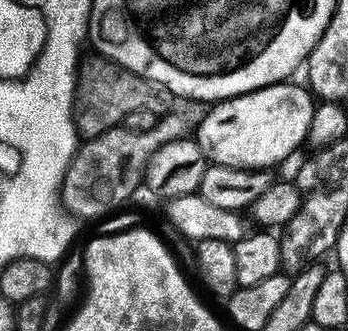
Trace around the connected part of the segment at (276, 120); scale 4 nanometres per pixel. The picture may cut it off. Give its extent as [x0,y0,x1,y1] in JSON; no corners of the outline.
[196,82,316,170]

